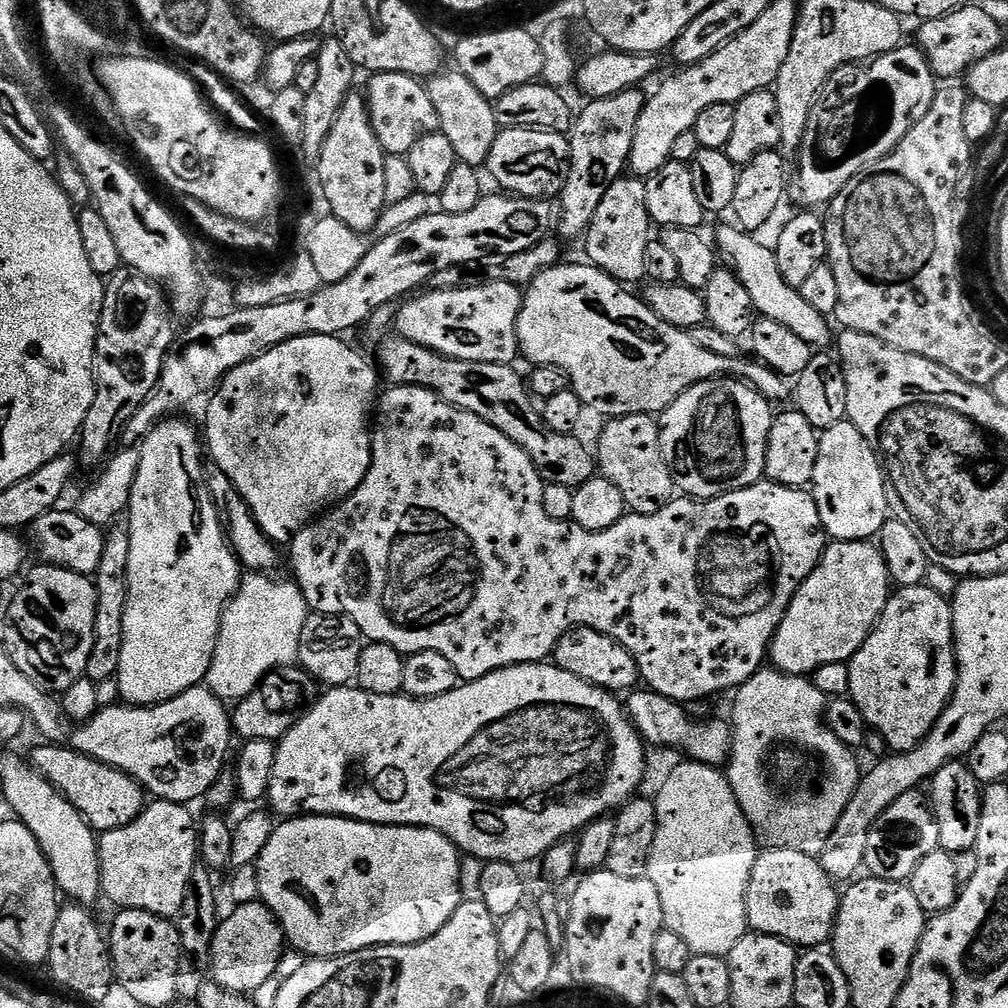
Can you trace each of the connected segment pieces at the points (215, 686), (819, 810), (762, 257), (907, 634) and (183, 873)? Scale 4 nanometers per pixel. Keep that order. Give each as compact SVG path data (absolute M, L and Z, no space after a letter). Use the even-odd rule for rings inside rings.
M249 571L222 614L218 642L206 681L208 689L222 701L246 699L269 672L299 661L300 639L310 609L295 579L275 580L274 576L263 571Z
M765 666L735 689L736 701L732 704L732 716L730 715L732 752L728 756L726 775L734 790L734 798L738 798L738 806L742 806L742 814L746 814L752 831L763 843L765 840L768 848L798 850L807 856L819 857L820 851L826 846L826 838L834 834L834 826L838 826L838 818L842 818L842 810L850 806L850 798L854 798L854 790L858 790L862 767L856 761L857 753L844 745L842 738L836 737L834 730L828 728L828 723L824 720L826 696L812 682L807 676L788 676L774 667ZM783 740L785 745L803 746L809 753L812 751L820 755L820 760L828 771L828 781L817 792L792 792L787 796L772 785L772 780L768 777L770 757L774 752L772 747Z
M732 222L722 225L716 232L716 240L714 239L719 255L723 259L724 256L728 259L727 267L735 272L736 277L742 282L742 286L746 286L753 309L763 319L778 322L780 325L786 326L786 330L798 334L798 338L802 338L802 342L813 346L828 344L831 340L833 343L833 325L830 323L829 317L818 314L818 310L813 310L806 302L806 298L802 298L799 288L790 286L790 282L786 282L786 278L782 278L782 270L778 270L778 258L775 251L769 245L767 248L762 241L756 239L760 238L751 232L744 231L743 228Z
M927 583L909 588L897 587L889 595L882 614L876 620L872 633L847 661L847 695L862 710L869 729L889 744L893 753L912 752L930 734L934 722L948 706L956 688L956 643L952 625L952 605L949 597L934 594Z
M153 799L134 822L99 837L100 890L117 909L146 910L155 916L179 917L192 871L198 867L198 820L183 804Z

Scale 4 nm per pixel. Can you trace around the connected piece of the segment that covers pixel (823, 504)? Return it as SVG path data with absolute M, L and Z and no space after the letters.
M845 418L842 422L838 422L834 426L823 429L820 432L820 445L818 446L818 462L814 462L814 478L810 485L810 495L812 501L818 506L818 514L822 518L822 526L825 533L833 541L838 540L867 540L871 541L873 538L879 537L882 526L890 518L890 512L888 512L888 496L890 500L890 488L886 483L886 468L882 463L881 457L878 455L876 449L870 446L870 442L866 442L866 438L862 438L862 434L855 428L848 419Z

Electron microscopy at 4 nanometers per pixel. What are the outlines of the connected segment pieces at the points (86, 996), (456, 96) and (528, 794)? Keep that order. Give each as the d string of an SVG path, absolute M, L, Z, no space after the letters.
M75 902L65 903L61 907L54 922L54 934L50 934L46 968L52 971L53 978L62 987L73 992L69 992L73 997L100 1004L114 989L112 954L108 951L105 929L100 929L99 922L88 912L91 911L85 905Z
M459 70L448 71L441 71L426 84L430 102L434 102L434 110L438 110L438 130L454 145L454 154L459 163L479 169L487 165L490 152L494 150L496 136L502 131L496 121L496 109L493 101L484 97L482 90L478 90L478 86L470 82L470 78L463 76Z
M552 662L512 664L509 668L500 668L477 680L461 683L459 688L450 690L450 694L438 694L438 698L425 700L415 700L413 696L403 694L370 694L359 686L328 688L325 693L276 745L274 774L270 774L266 800L272 803L271 811L277 817L347 816L349 820L365 820L368 824L407 824L409 828L433 828L435 832L450 838L450 842L454 842L461 853L469 857L483 862L501 860L524 866L527 860L539 861L558 841L575 837L588 824L623 808L637 795L636 787L644 780L646 745L632 724L625 705L621 701L619 704L616 701L619 699L605 688L582 682L582 678L566 674L566 670L557 668Z

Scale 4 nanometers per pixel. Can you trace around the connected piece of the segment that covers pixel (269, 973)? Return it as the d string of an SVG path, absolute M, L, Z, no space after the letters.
M263 902L254 904L237 904L233 912L221 919L218 930L214 934L210 961L212 960L212 976L217 985L226 992L251 994L262 986L262 982L273 979L277 975L276 963L286 949L286 937L276 915Z

